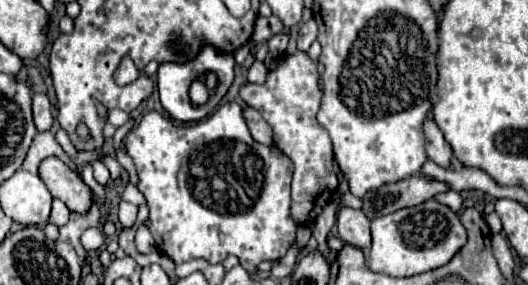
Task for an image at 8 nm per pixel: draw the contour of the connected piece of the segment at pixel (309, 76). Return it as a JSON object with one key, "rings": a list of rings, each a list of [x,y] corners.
{"rings":[[[296,49],[292,55],[280,55],[276,67],[268,71],[266,81],[262,85],[246,83],[240,89],[240,97],[264,117],[264,121],[274,131],[274,143],[294,163],[290,213],[294,223],[302,227],[310,227],[316,221],[316,217],[322,213],[324,205],[332,199],[332,193],[338,187],[332,143],[326,131],[322,131],[316,121],[316,113],[322,99],[322,91],[318,87],[320,75],[316,67],[318,61],[310,59],[306,51]]]}

